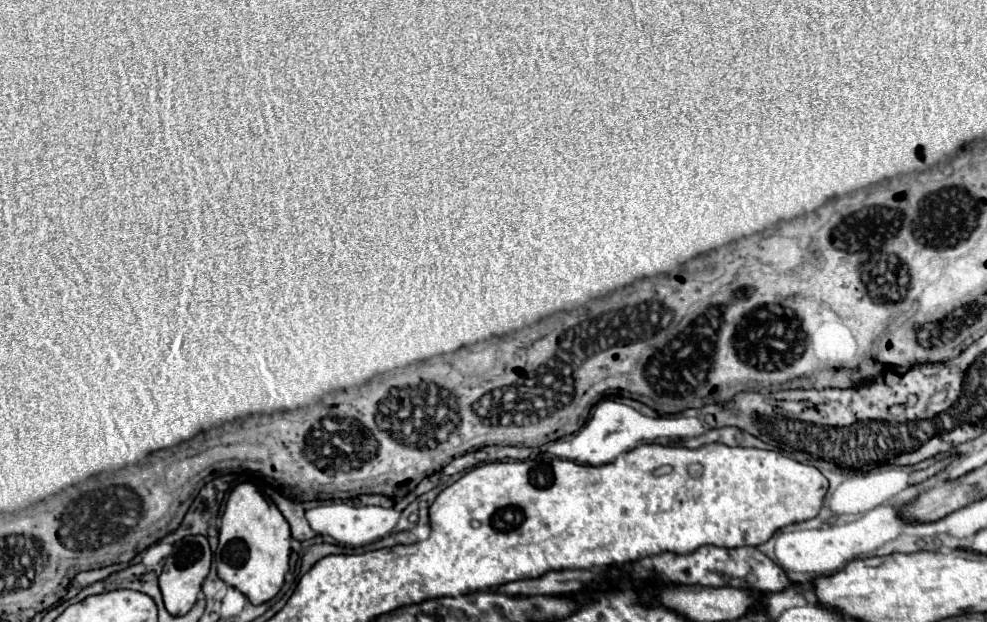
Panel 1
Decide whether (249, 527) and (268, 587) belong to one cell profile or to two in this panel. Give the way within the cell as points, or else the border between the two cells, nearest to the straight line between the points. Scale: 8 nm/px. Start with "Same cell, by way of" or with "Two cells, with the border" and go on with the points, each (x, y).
Same cell, by way of (257, 556), (267, 587)

